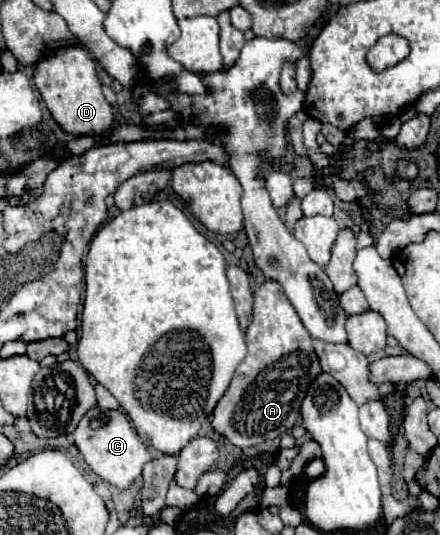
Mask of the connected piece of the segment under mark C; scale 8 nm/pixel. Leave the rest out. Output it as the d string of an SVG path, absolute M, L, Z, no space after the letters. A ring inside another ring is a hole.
M94 407L86 411L86 415L82 417L74 431L74 443L82 453L86 465L100 479L112 483L118 489L128 489L142 475L142 467L148 461L152 461L152 455L138 437L138 431L134 431L134 425L130 423L128 415L122 413L120 409L104 411L100 407Z

